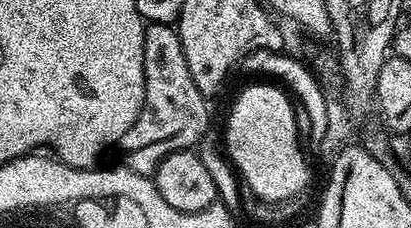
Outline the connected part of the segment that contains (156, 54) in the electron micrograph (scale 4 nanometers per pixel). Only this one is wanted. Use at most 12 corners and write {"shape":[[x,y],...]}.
{"shape":[[146,24],[124,168],[152,178],[210,128],[173,25]]}

